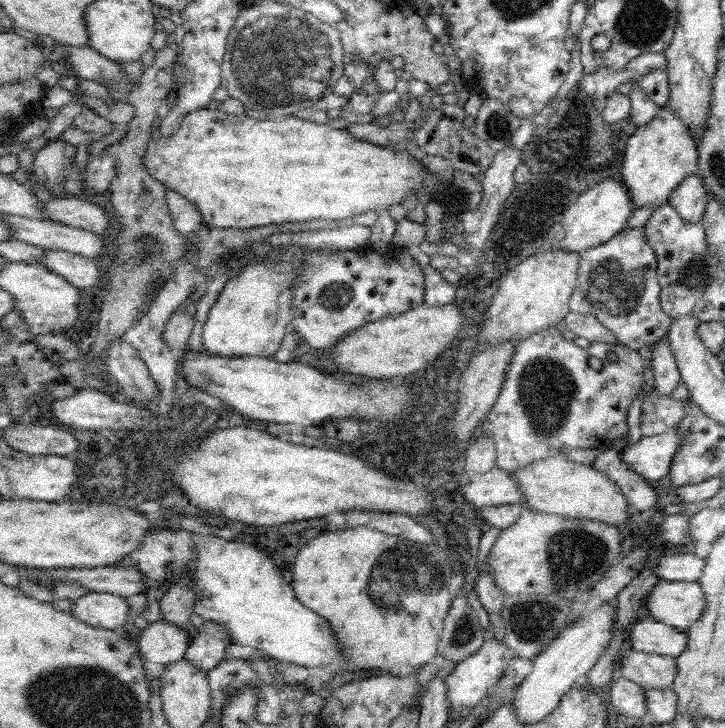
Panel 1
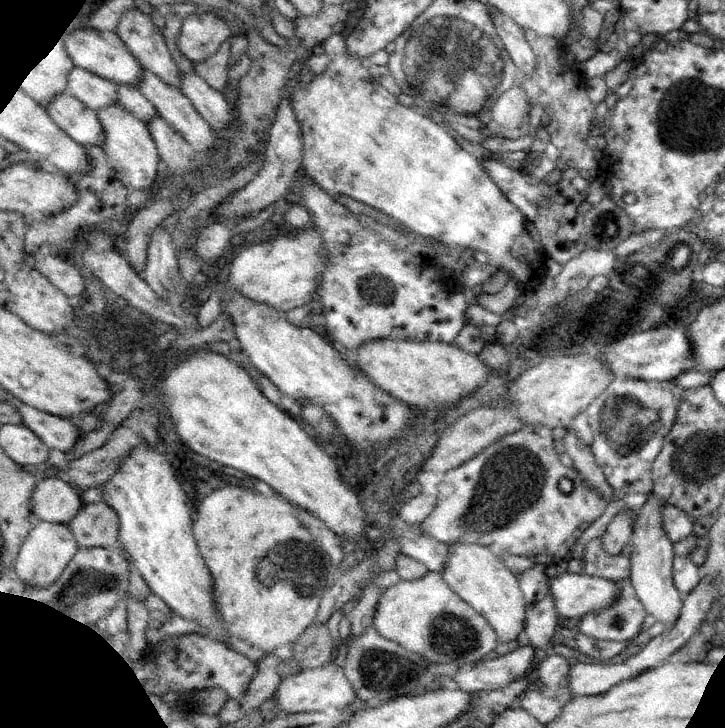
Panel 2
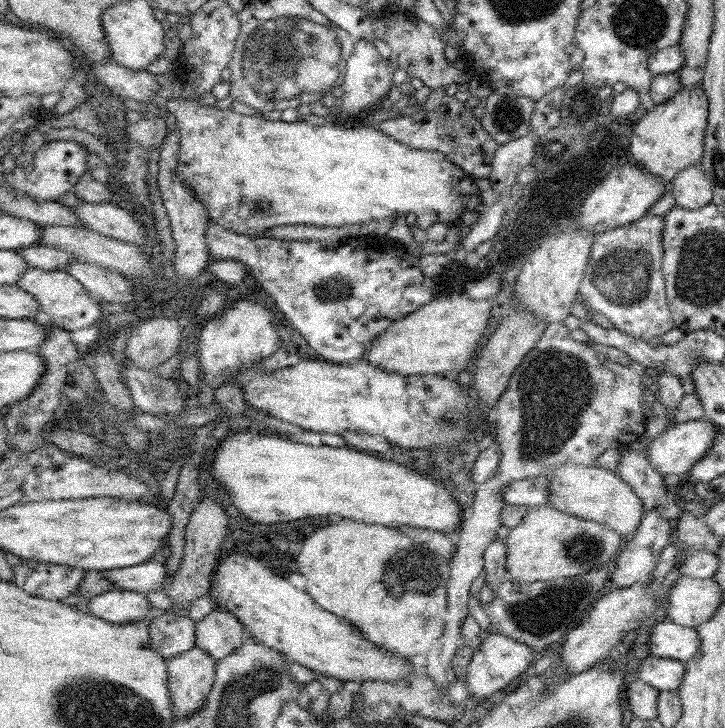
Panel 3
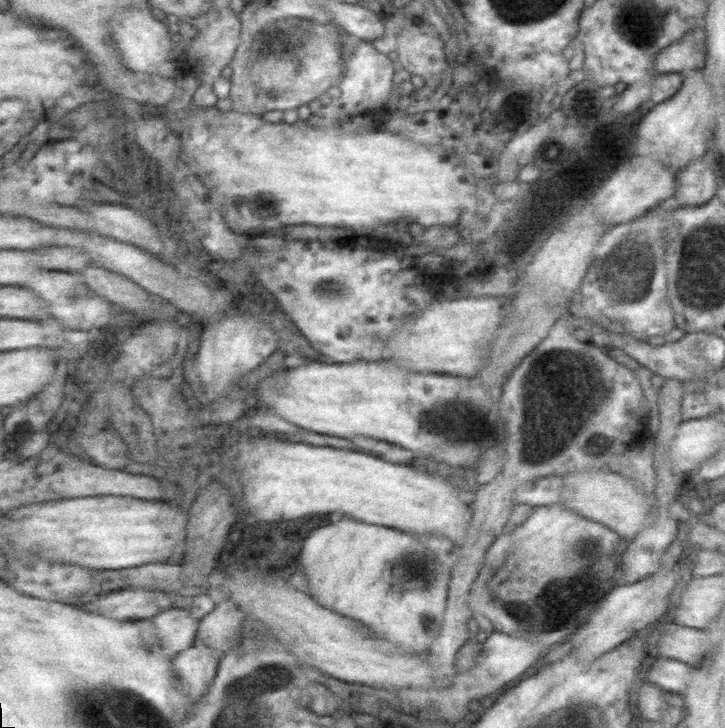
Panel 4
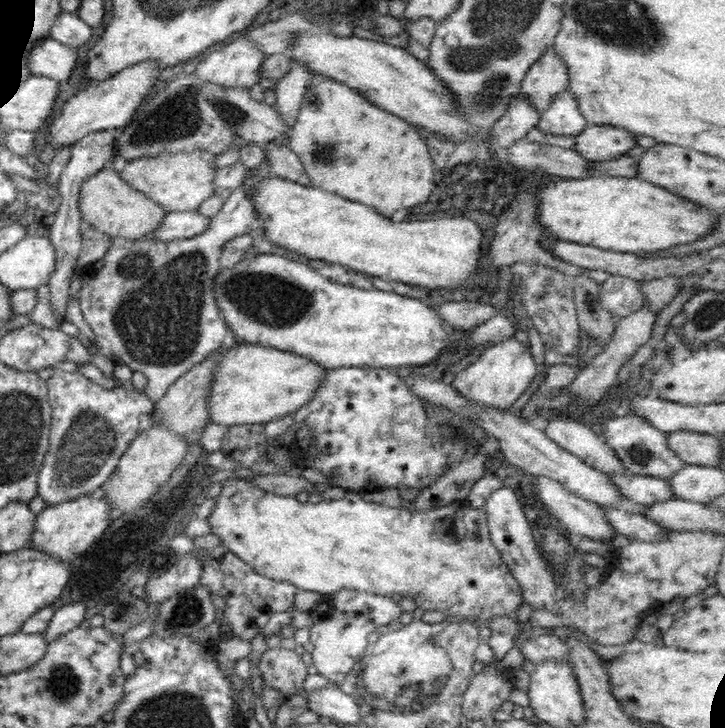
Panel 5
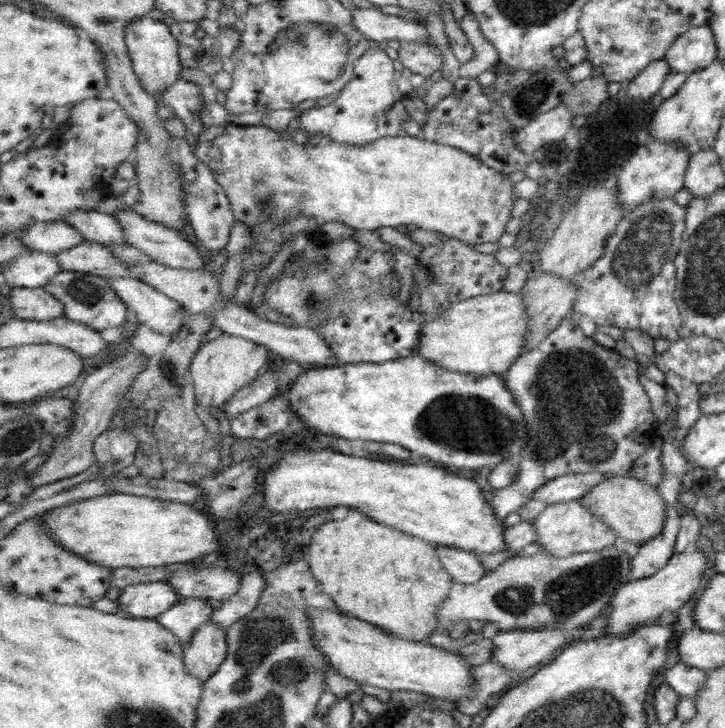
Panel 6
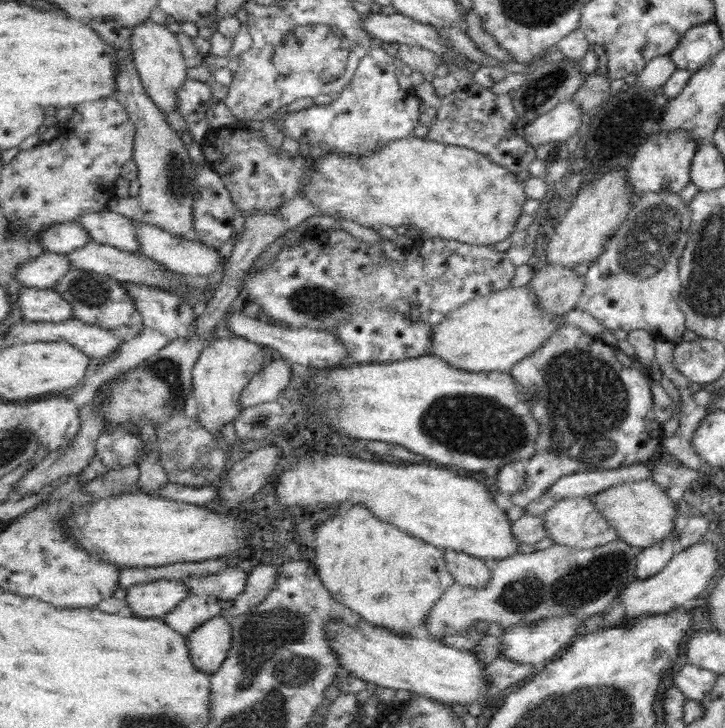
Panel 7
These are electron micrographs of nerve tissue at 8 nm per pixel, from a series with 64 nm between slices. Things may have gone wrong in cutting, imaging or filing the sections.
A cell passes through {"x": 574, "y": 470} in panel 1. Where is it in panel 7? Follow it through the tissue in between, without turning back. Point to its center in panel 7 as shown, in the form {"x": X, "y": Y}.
{"x": 641, "y": 512}

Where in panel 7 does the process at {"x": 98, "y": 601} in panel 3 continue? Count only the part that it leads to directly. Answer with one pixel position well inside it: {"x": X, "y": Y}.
{"x": 155, "y": 600}

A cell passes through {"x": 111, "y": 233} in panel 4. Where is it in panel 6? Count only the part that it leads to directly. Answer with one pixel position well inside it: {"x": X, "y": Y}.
{"x": 166, "y": 246}

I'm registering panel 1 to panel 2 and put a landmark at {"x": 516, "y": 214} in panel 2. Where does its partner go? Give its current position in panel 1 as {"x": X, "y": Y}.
{"x": 418, "y": 156}

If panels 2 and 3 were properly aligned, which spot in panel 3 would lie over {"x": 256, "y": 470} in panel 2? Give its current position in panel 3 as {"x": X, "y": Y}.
{"x": 325, "y": 509}

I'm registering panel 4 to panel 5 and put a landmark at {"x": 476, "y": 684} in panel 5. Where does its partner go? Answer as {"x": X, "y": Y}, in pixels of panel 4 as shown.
{"x": 227, "y": 53}

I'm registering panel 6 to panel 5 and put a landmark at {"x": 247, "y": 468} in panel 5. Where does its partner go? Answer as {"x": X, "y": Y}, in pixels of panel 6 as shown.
{"x": 471, "y": 252}

